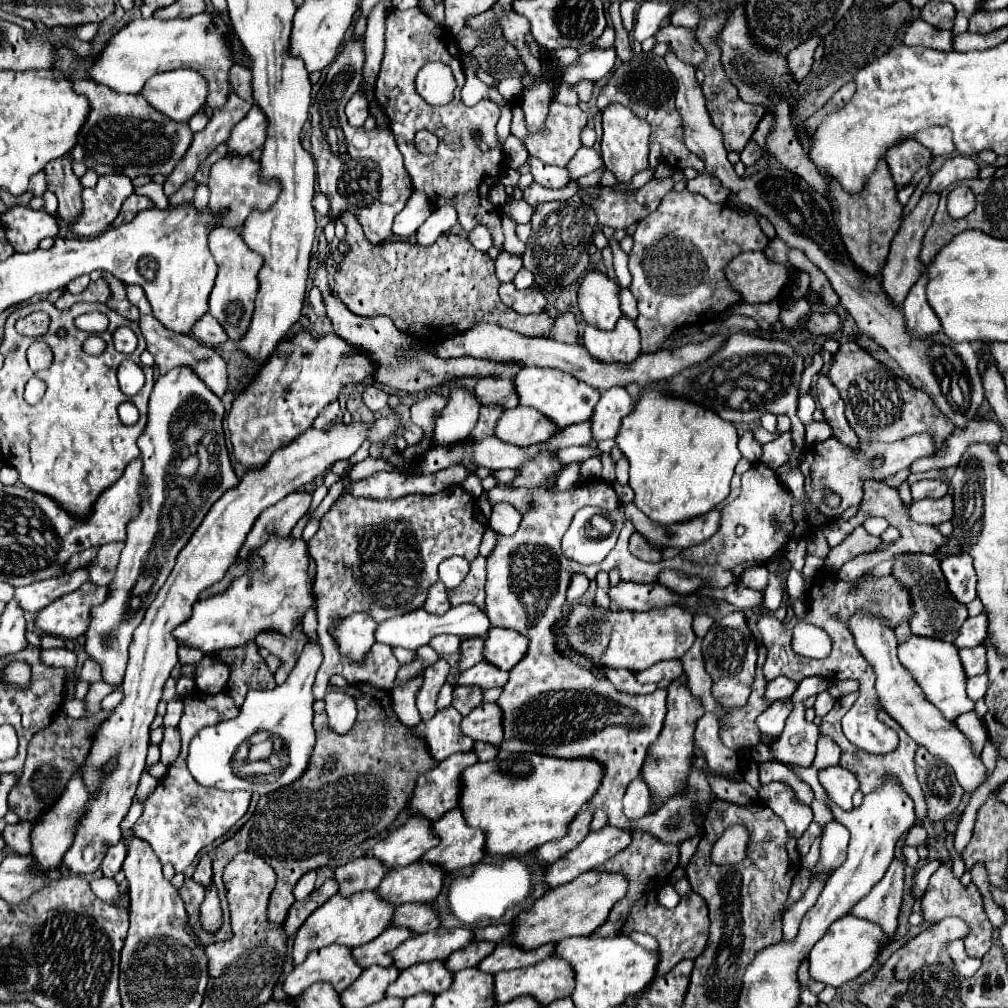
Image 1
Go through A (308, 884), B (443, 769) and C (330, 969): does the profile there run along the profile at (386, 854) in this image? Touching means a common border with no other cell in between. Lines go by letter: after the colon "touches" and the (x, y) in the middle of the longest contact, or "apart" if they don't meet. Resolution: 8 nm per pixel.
A: apart
B: touches (425, 815)
C: apart

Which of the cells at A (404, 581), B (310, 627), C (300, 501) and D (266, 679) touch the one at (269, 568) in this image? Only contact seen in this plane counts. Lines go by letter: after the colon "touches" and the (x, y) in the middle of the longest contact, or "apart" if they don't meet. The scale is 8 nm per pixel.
A: touches (315, 591)
B: touches (304, 616)
C: touches (265, 542)
D: touches (234, 647)

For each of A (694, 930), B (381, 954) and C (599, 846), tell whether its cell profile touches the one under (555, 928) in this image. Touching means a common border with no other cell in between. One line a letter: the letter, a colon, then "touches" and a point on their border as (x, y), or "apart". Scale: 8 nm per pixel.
A: touches (619, 900)
B: apart
C: touches (572, 879)

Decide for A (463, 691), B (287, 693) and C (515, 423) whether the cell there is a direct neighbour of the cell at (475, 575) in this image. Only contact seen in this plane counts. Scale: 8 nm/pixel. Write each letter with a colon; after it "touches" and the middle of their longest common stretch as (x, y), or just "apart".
A: apart
B: apart
C: apart

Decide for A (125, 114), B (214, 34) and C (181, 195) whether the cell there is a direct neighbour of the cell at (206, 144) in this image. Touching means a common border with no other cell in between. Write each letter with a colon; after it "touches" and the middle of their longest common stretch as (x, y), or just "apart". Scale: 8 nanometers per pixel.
A: touches (182, 156)
B: touches (225, 102)
C: touches (180, 186)

